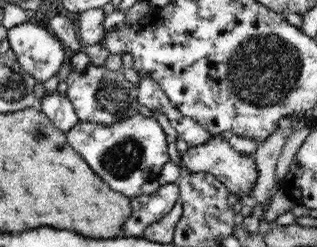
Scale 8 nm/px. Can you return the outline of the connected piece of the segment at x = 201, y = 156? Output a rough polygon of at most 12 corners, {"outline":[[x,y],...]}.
{"outline":[[220,134],[180,153],[181,168],[211,173],[242,202],[257,181],[253,156]]}

